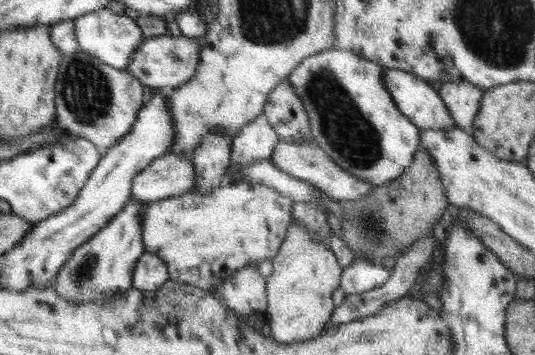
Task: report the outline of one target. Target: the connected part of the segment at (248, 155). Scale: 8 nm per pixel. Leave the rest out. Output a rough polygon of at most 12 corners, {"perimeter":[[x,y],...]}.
{"perimeter":[[258,114],[233,137],[228,172],[266,159],[280,143]]}

